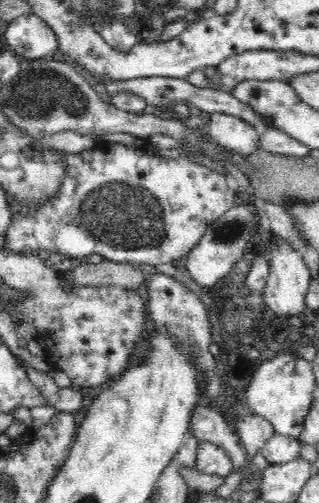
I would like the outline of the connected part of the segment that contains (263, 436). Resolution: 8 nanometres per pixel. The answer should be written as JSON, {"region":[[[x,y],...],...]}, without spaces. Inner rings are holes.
{"region":[[[248,414],[242,417],[242,420],[236,420],[236,429],[241,444],[245,447],[248,461],[252,463],[252,459],[257,452],[268,442],[269,438],[274,436],[275,431],[271,422],[268,422],[260,415]]]}

